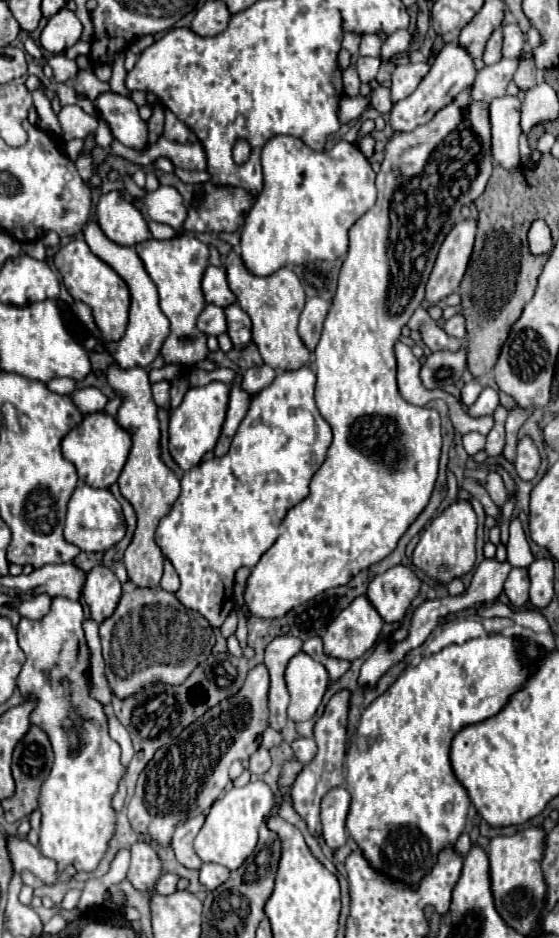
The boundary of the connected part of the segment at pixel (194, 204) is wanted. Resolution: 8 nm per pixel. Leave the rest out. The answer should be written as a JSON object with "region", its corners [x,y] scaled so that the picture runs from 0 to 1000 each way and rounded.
{"region":[[[277,182],[281,184],[281,191],[292,195],[292,197],[309,197],[324,208],[327,208],[327,214],[331,214],[331,221],[335,221],[335,233],[327,236],[327,246],[338,246],[338,248],[417,248],[431,242],[431,238],[438,236],[435,229],[445,227],[445,221],[456,216],[456,210],[445,208],[442,204],[431,204],[431,201],[410,201],[410,199],[381,199],[381,195],[363,195],[363,197],[331,197],[317,187],[309,184],[292,184],[292,182]]]}

